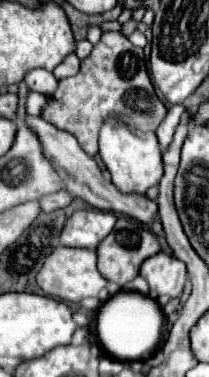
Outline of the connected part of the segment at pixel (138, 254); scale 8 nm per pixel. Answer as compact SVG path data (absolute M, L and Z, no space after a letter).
M119 217L115 223L115 229L97 247L97 269L107 281L113 281L119 287L123 287L139 275L141 263L159 251L161 251L159 241L145 223L135 221L131 217Z

